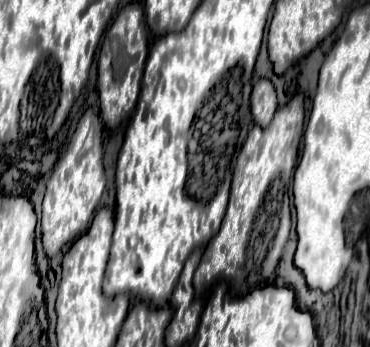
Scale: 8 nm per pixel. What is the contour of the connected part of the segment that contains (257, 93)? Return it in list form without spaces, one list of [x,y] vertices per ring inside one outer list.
[[[259,80],[255,84],[255,88],[251,92],[249,110],[251,110],[255,124],[259,124],[261,128],[267,128],[271,124],[273,114],[277,110],[277,96],[275,96],[275,88],[269,80]]]

